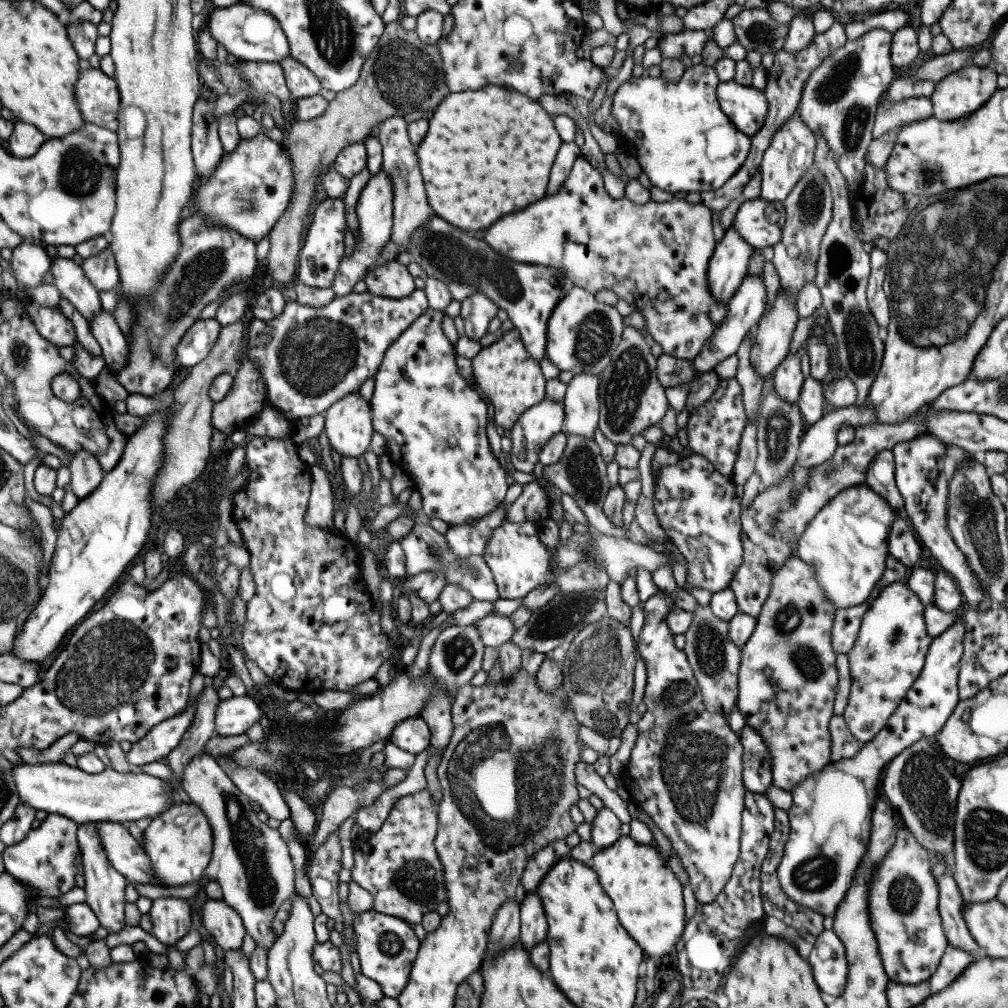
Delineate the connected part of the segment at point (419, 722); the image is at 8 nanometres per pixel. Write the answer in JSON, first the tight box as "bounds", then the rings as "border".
{"bounds":[388,716,429,755],"border":[[[414,716],[397,723],[388,740],[397,748],[416,755],[423,752],[429,744],[429,727],[420,716]]]}

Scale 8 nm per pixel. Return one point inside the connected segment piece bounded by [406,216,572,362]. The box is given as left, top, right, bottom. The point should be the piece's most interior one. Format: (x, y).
(466, 265)

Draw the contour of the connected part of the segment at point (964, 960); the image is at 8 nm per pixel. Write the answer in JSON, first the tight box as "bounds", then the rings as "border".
{"bounds":[926,944,973,994],"border":[[[948,944],[935,972],[926,980],[930,994],[949,986],[949,983],[957,978],[971,963],[973,963],[973,957],[969,953]]]}

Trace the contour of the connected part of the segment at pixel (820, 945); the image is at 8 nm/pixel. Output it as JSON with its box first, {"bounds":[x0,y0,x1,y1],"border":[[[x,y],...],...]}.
{"bounds":[806,930,847,998],"border":[[[823,930],[817,936],[806,962],[818,990],[833,998],[844,991],[847,974],[844,946],[832,930]]]}

